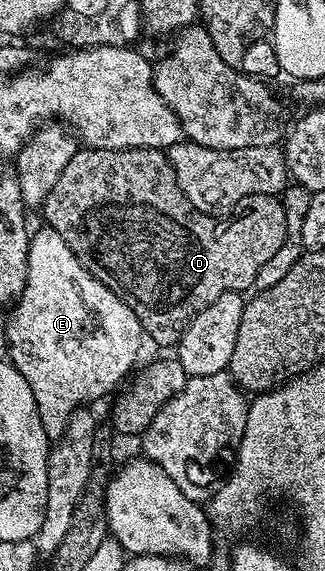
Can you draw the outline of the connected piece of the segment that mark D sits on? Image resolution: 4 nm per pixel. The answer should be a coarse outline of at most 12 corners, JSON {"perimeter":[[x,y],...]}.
{"perimeter":[[159,147],[77,149],[43,222],[175,348],[286,247],[196,211]]}

